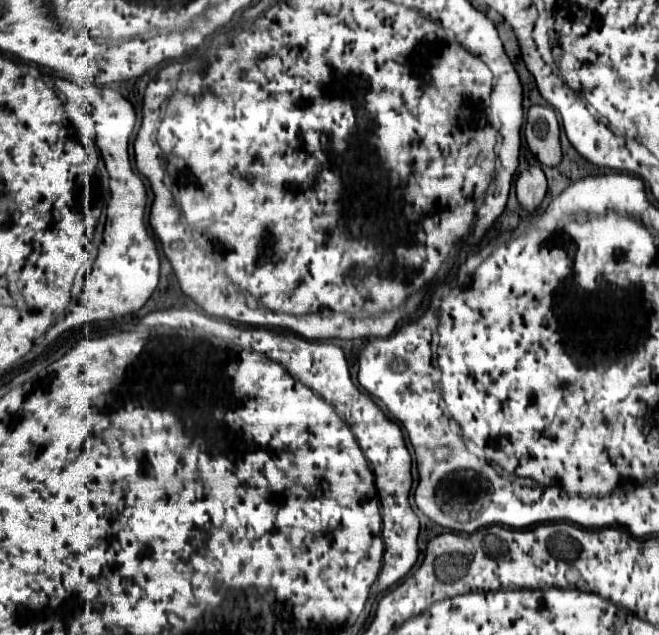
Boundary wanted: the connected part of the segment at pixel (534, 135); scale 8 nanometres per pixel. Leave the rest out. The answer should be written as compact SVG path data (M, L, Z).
M530 107L524 123L524 137L542 165L554 167L560 163L560 123L550 107Z

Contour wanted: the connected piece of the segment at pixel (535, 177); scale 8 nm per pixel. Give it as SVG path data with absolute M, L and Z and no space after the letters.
M530 167L522 171L516 179L516 195L524 209L534 211L546 195L546 175L540 167Z

